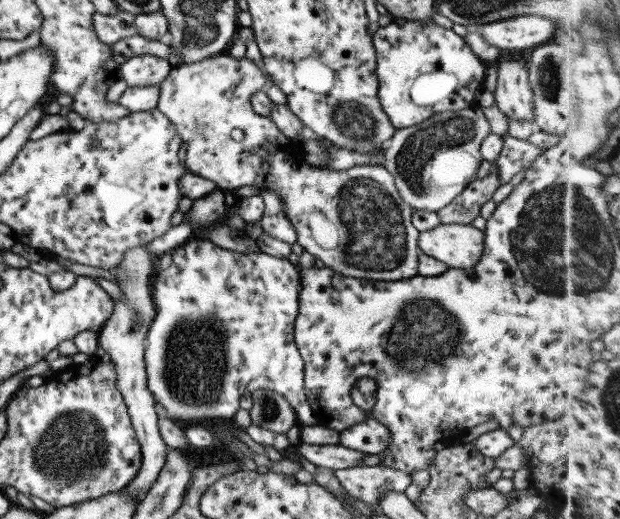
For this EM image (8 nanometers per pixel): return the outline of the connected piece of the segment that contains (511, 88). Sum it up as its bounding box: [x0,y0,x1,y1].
[494,50,534,122]

